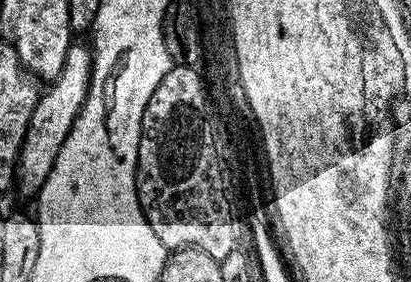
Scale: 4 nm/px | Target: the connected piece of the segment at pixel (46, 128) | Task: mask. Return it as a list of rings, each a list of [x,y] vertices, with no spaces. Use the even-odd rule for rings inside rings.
[[[70,42],[65,64],[59,77],[48,84],[49,91],[47,87],[31,113],[29,128],[21,146],[21,155],[17,159],[16,190],[19,189],[23,194],[33,197],[47,181],[47,177],[59,157],[59,149],[63,149],[63,141],[67,141],[67,133],[71,133],[71,125],[81,112],[85,98],[89,96],[89,78],[92,72],[93,52],[90,44],[88,42]]]

